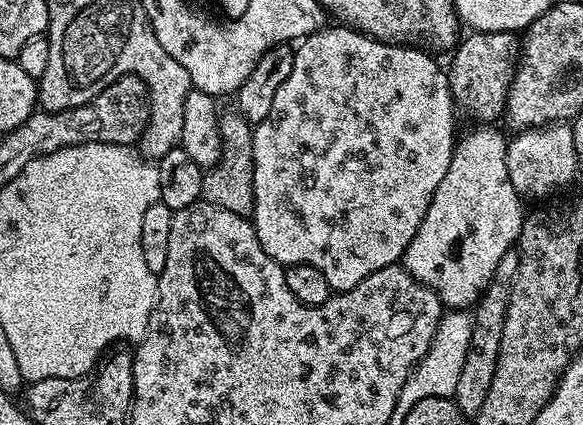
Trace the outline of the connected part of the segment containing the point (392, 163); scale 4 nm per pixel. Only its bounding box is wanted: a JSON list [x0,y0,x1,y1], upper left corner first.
[252,25,456,292]

